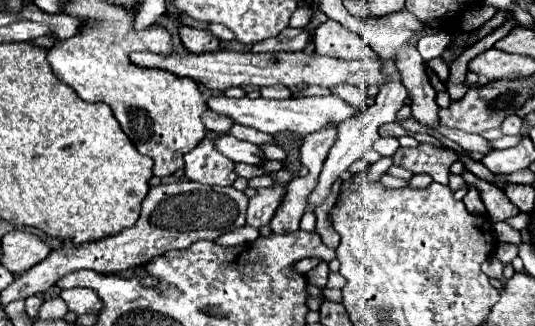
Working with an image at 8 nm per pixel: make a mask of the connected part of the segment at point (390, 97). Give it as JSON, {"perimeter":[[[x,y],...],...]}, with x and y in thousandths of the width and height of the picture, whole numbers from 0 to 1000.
{"perimeter":[[[721,178],[714,184],[718,190],[718,227],[733,227],[733,252],[721,252],[718,264],[707,264],[707,294],[703,294],[703,313],[699,325],[692,325],[677,356],[665,356],[665,362],[650,362],[650,374],[639,374],[632,387],[632,429],[628,442],[617,454],[617,472],[606,497],[606,515],[598,528],[598,546],[594,546],[594,564],[591,577],[583,583],[583,595],[576,601],[576,644],[587,650],[598,626],[609,620],[609,607],[617,601],[621,589],[621,564],[632,552],[632,540],[639,528],[647,528],[665,491],[673,491],[680,479],[684,460],[695,454],[695,442],[710,423],[707,417],[707,393],[714,380],[725,380],[725,374],[736,374],[740,368],[740,350],[744,337],[755,325],[755,307],[763,294],[763,282],[755,276],[755,258],[748,252],[748,215],[740,215],[740,184],[736,178]]]}

